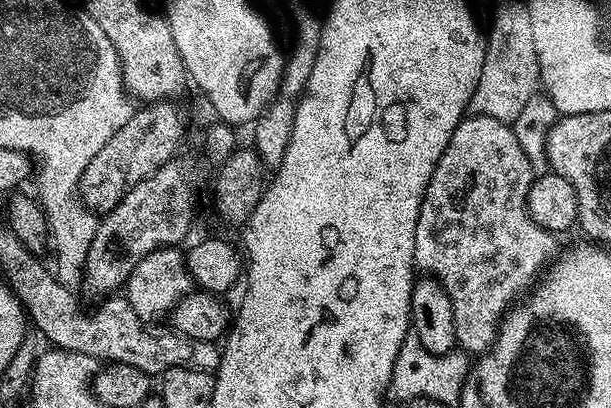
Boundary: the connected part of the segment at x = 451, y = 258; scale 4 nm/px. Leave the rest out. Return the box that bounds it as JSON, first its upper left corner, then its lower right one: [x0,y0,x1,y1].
[415,114,556,357]

